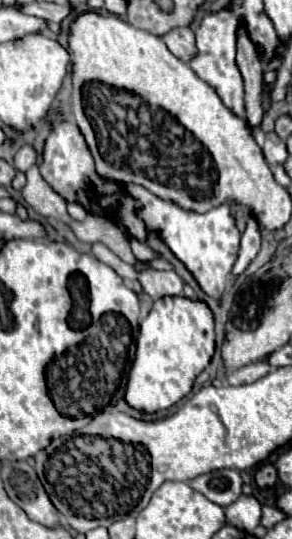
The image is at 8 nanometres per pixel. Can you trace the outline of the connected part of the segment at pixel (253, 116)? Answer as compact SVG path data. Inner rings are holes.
M246 26L238 28L236 64L246 86L246 120L256 130L262 120L262 60L246 34Z

